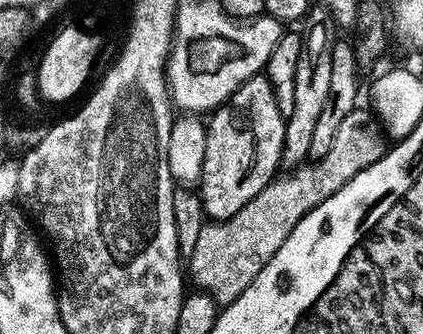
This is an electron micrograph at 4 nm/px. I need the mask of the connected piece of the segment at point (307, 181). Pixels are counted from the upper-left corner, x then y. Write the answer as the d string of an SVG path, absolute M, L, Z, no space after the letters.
M356 108L348 112L340 128L336 128L332 148L328 148L324 156L293 167L289 172L279 173L231 218L210 220L203 225L200 236L196 236L196 248L192 248L192 256L188 259L189 281L191 278L198 285L195 287L210 296L219 307L232 304L232 300L236 300L236 296L240 296L240 292L260 276L260 268L276 256L280 244L288 240L292 228L300 224L303 216L324 204L328 196L340 192L352 176L376 164L387 149L388 139L369 109Z

